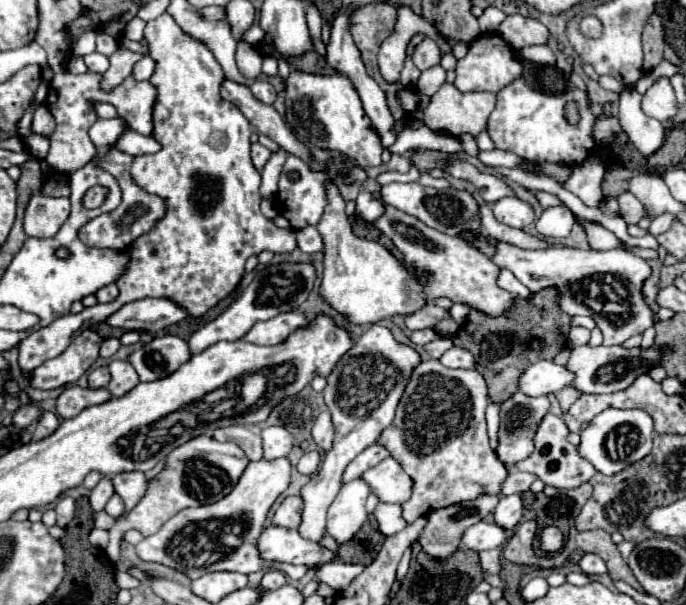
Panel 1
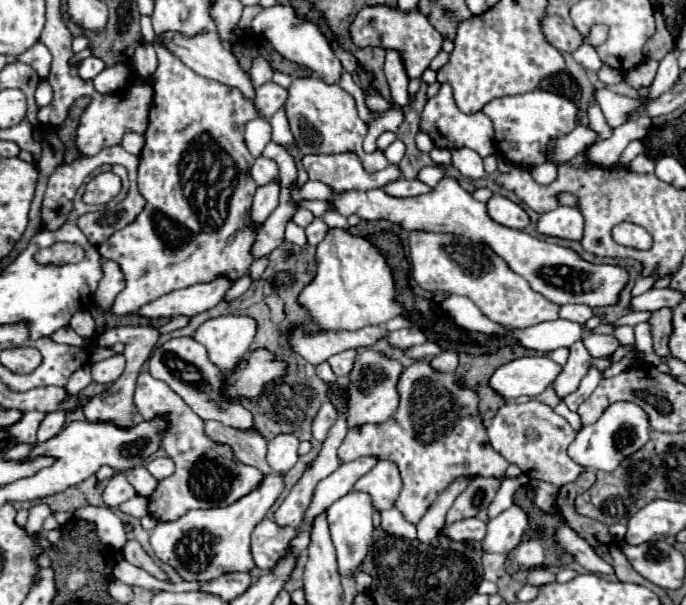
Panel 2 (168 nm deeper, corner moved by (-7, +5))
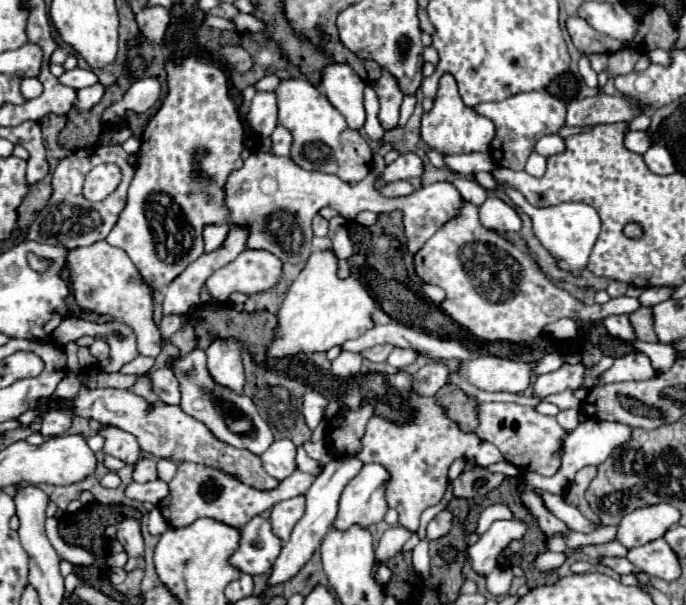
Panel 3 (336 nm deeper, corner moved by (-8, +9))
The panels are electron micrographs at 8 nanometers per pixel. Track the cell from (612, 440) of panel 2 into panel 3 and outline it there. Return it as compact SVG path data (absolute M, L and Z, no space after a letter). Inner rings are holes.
M584 421L578 425L578 429L574 433L570 433L566 437L566 443L564 443L564 455L562 455L562 463L558 467L558 471L552 475L552 477L544 477L544 475L538 475L538 473L526 473L524 479L526 479L526 485L530 487L536 487L536 489L542 489L546 493L554 493L554 495L564 495L566 489L570 489L572 481L574 481L574 475L586 467L586 465L600 465L602 461L606 461L606 457L612 453L612 449L616 449L618 445L630 441L632 437L632 429L628 425L622 425L622 423L614 423L614 421Z

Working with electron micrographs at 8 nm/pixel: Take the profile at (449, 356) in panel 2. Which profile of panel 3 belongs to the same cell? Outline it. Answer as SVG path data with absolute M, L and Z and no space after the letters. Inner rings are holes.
M428 363L416 375L416 393L422 397L434 397L440 387L448 383L448 367L444 363Z

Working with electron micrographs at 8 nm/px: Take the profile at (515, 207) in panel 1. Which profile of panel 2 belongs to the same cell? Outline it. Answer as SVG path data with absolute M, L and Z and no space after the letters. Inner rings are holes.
M493 195L487 201L487 211L497 223L513 227L513 229L525 229L531 221L521 205L513 203L511 199L507 199L503 195Z

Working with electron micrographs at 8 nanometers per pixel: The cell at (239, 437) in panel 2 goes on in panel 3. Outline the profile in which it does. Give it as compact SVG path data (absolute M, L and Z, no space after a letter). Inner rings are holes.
M82 385L78 399L74 401L76 415L86 419L98 419L110 425L116 425L136 437L142 451L148 455L154 455L158 459L168 457L174 461L190 461L208 465L212 469L218 469L222 473L228 473L236 477L238 481L260 489L260 491L272 491L278 487L278 481L274 481L260 463L260 457L254 457L254 453L246 453L242 449L234 449L232 445L222 445L216 437L210 437L210 431L192 417L186 417L178 405L150 405L142 397L134 395L132 391L124 389L86 389Z

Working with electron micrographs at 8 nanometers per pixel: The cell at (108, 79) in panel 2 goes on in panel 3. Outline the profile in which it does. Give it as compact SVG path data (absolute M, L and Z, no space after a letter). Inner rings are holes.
M96 83L96 85L92 85L92 87L86 87L86 89L78 89L76 91L76 109L80 111L80 113L86 113L86 111L90 111L96 103L100 103L100 99L102 99L102 95L104 95L104 87L100 85L100 83Z

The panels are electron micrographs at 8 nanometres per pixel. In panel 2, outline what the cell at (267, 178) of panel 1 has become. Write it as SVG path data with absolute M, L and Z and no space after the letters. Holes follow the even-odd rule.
M277 181L261 185L253 199L253 221L263 223L269 217L269 213L277 207L277 199L279 199L279 183Z

